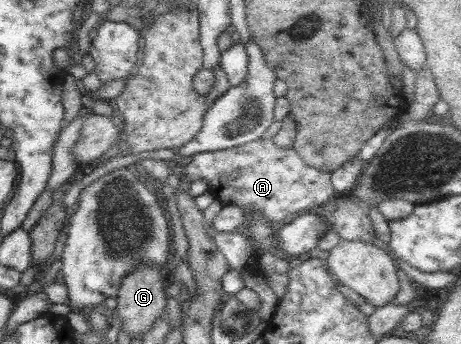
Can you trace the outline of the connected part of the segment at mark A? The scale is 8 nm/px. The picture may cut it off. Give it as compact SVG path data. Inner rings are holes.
M259 138L237 147L226 150L217 150L192 155L190 163L185 166L185 184L190 184L197 179L205 179L207 181L207 193L212 195L214 199L218 199L224 205L237 205L243 209L254 209L258 213L262 213L268 221L272 221L273 225L278 229L282 225L289 223L296 218L299 211L305 209L319 208L325 202L329 202L338 196L335 193L331 183L331 172L319 171L309 167L301 156L293 147L280 148L275 145L271 139Z

